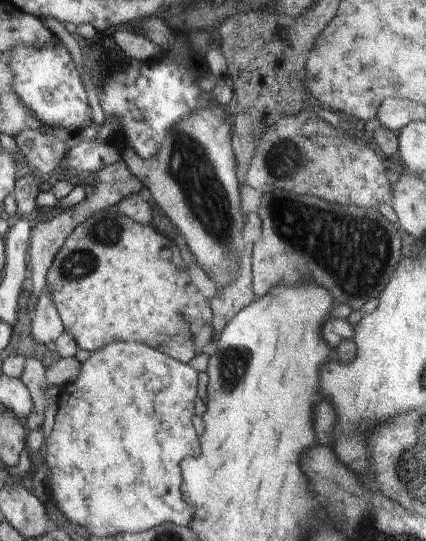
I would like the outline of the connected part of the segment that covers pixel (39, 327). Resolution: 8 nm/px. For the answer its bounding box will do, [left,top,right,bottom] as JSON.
[31,285,65,345]

